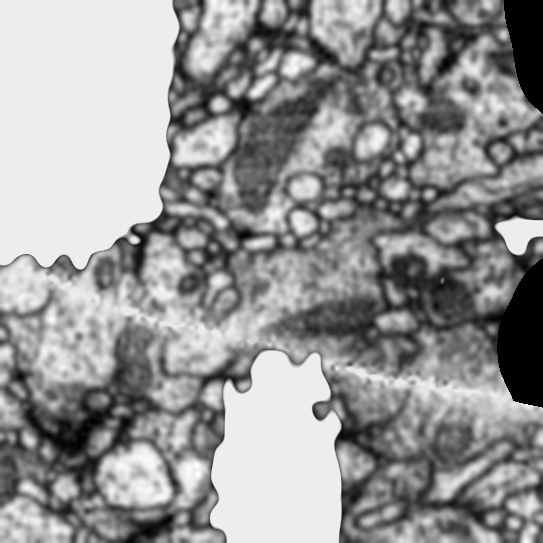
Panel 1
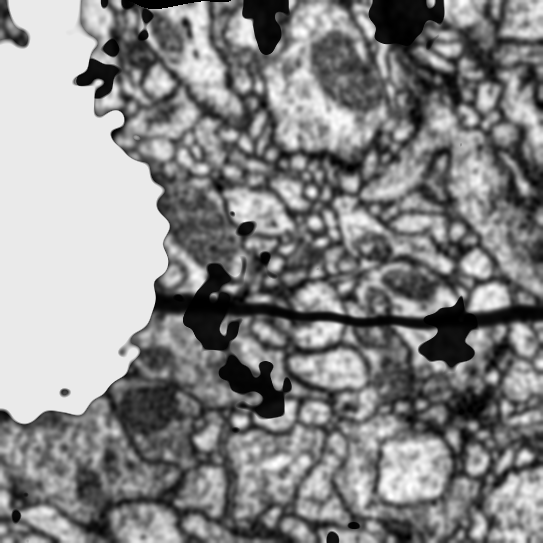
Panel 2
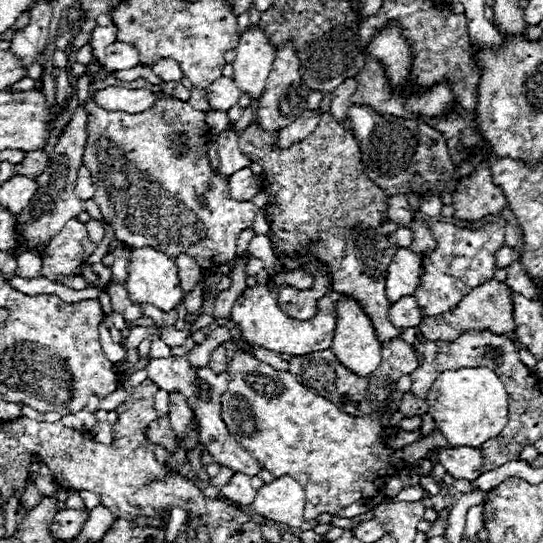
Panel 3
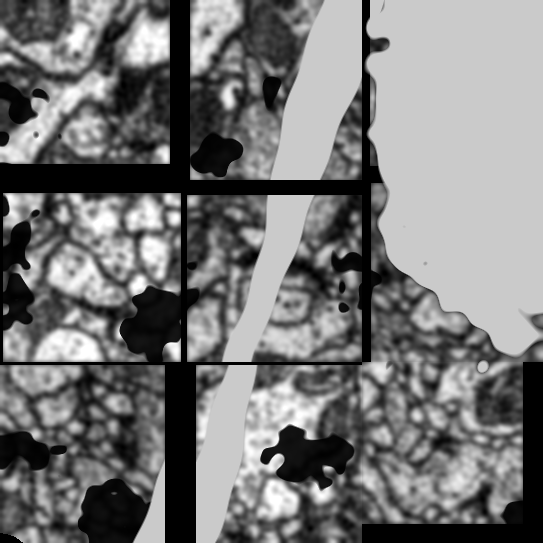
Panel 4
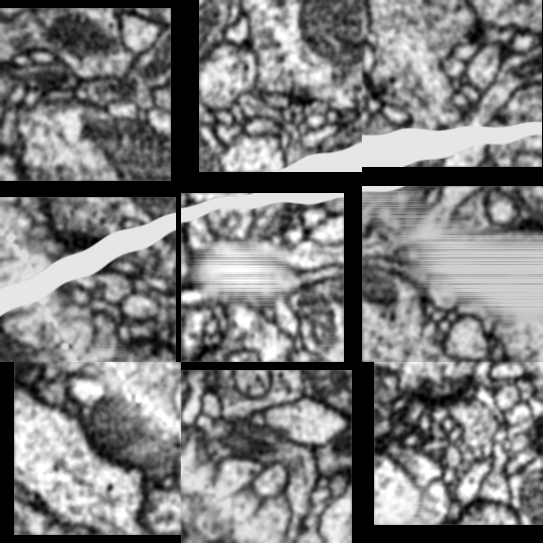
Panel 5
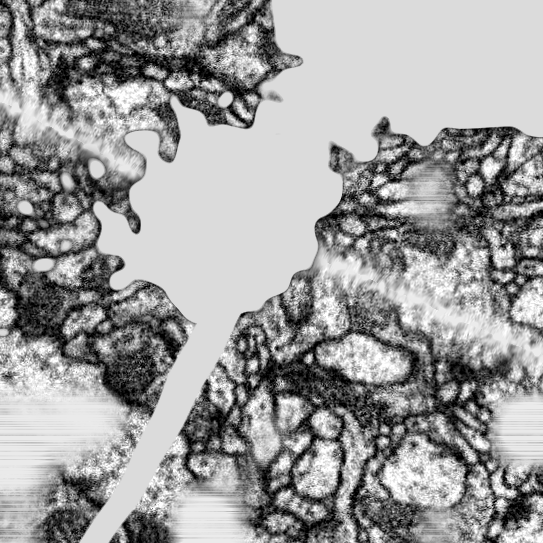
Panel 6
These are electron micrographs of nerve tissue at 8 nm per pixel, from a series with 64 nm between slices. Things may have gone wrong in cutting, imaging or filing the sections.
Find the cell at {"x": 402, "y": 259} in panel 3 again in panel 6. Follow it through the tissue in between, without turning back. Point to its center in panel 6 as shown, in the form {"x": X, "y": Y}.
{"x": 291, "y": 410}

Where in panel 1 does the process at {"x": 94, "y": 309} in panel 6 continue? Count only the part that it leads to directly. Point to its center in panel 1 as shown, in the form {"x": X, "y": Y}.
{"x": 396, "y": 321}

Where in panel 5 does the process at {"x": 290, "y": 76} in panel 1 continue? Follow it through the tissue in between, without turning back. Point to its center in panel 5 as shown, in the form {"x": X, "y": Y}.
{"x": 126, "y": 110}

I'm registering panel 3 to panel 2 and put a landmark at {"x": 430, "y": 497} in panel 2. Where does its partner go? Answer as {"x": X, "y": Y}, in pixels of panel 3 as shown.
{"x": 503, "y": 415}

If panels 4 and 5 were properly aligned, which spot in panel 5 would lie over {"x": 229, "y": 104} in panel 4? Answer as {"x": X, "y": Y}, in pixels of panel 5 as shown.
{"x": 96, "y": 392}

